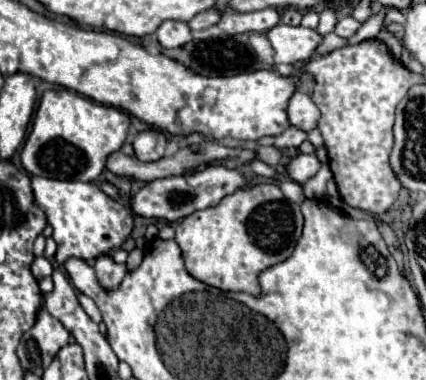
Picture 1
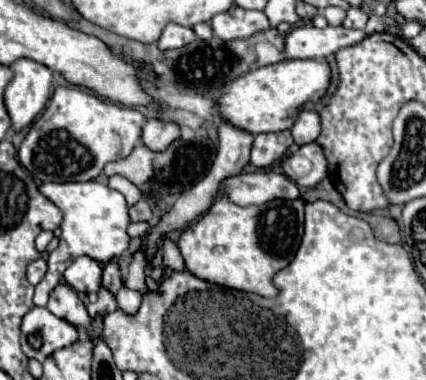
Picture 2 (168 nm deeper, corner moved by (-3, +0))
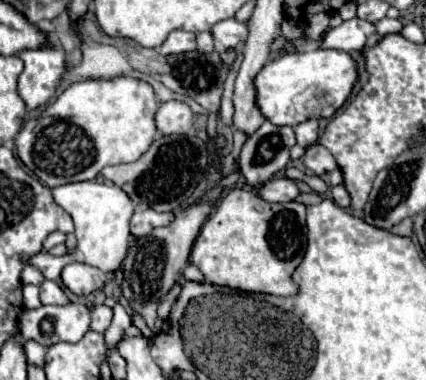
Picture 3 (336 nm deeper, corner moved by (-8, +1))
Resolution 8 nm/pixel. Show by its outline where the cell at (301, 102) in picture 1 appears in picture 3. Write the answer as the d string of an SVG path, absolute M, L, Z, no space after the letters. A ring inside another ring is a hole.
M312 118L312 120L302 122L302 124L298 124L298 126L294 128L294 132L296 132L296 140L298 140L298 144L300 144L302 148L312 146L312 144L318 140L318 120Z

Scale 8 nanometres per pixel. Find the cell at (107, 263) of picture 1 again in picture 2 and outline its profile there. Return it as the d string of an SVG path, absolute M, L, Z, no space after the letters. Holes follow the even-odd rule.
M105 287L99 289L99 299L95 303L89 303L87 305L87 313L89 313L91 319L95 319L97 315L105 317L107 313L111 313L115 309L117 309L117 301L115 301L115 297Z

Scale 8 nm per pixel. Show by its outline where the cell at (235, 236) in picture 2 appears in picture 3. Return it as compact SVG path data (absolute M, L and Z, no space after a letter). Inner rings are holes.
M232 188L222 196L216 212L204 222L192 246L190 262L210 284L246 292L292 296L298 288L290 276L304 258L306 232L304 204L268 204L256 198L248 188Z

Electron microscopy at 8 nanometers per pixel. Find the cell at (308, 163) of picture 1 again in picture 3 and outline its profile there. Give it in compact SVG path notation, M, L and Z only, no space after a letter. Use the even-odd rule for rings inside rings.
M312 144L306 148L306 154L302 156L302 164L314 172L316 176L322 176L322 174L328 174L332 170L338 168L334 156L320 144Z

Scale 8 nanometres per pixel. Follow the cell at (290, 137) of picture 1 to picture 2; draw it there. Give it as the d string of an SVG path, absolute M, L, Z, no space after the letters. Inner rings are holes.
M291 131L259 133L259 135L255 135L249 163L257 169L265 169L265 167L273 165L275 161L279 161L289 145L293 145Z

